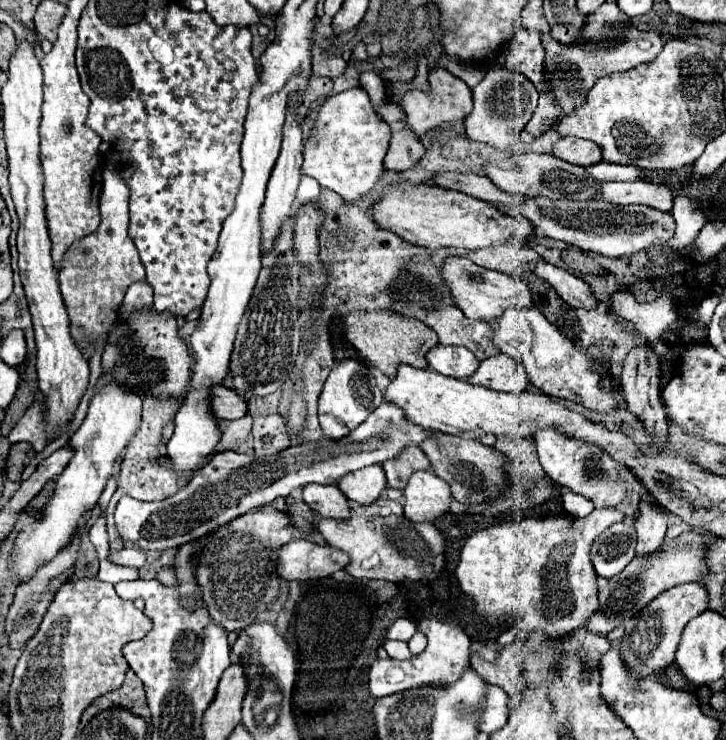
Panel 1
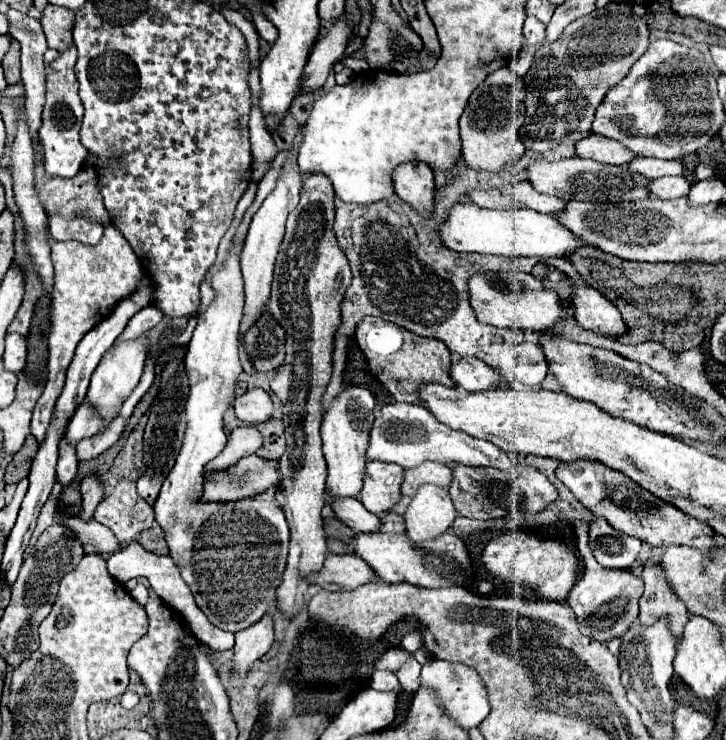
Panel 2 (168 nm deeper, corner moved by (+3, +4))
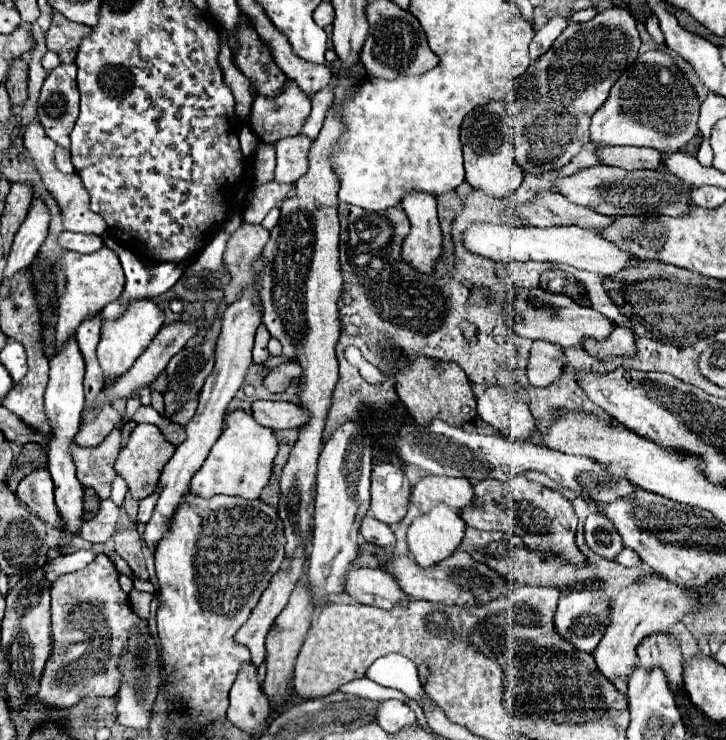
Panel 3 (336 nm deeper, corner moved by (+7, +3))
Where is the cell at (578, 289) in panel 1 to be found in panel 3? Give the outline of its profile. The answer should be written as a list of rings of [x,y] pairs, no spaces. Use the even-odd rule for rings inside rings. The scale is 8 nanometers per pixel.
[[[614,324],[614,330],[606,340],[586,338],[582,346],[584,346],[584,350],[588,350],[592,356],[598,356],[598,358],[634,354],[634,334],[630,328],[626,328],[622,324]]]

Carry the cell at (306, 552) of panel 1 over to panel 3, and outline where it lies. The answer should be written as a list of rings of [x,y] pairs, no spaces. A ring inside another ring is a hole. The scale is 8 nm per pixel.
[[[352,568],[344,578],[344,596],[360,604],[388,608],[392,602],[406,600],[406,594],[392,582],[382,568]]]

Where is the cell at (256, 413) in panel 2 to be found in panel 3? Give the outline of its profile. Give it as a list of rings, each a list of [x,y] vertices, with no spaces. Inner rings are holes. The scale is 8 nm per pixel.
[[[254,400],[252,416],[260,426],[266,428],[300,428],[304,424],[304,410],[292,402],[274,400]]]

